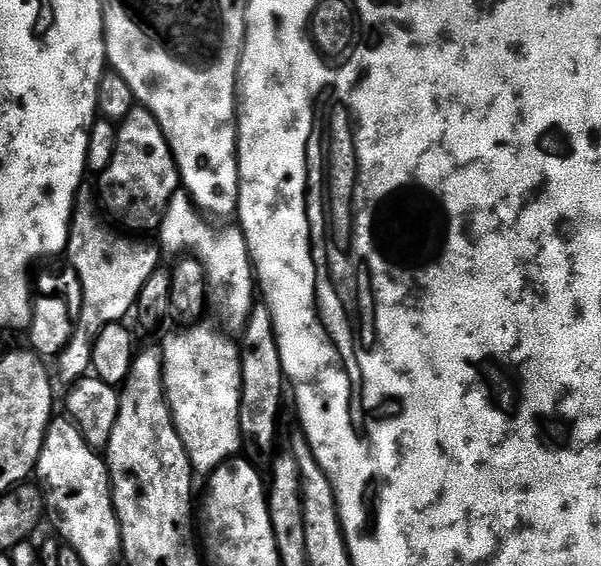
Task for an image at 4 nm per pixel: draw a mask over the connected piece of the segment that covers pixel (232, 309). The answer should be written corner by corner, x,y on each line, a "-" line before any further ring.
178,190
171,198
168,210
159,229
159,244
162,249
184,253
188,250
197,257
209,279
209,295
212,303
221,307
221,312
237,326
244,325
249,311
255,303
255,273
253,261
249,258
249,247
240,227
221,228
215,232
207,223
188,192

